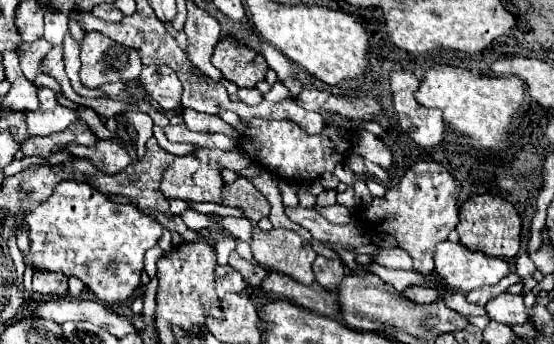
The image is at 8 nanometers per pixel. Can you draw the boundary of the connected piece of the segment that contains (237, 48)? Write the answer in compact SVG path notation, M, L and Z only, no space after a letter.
M221 38L215 46L213 66L239 88L253 88L269 70L265 58L235 38Z

